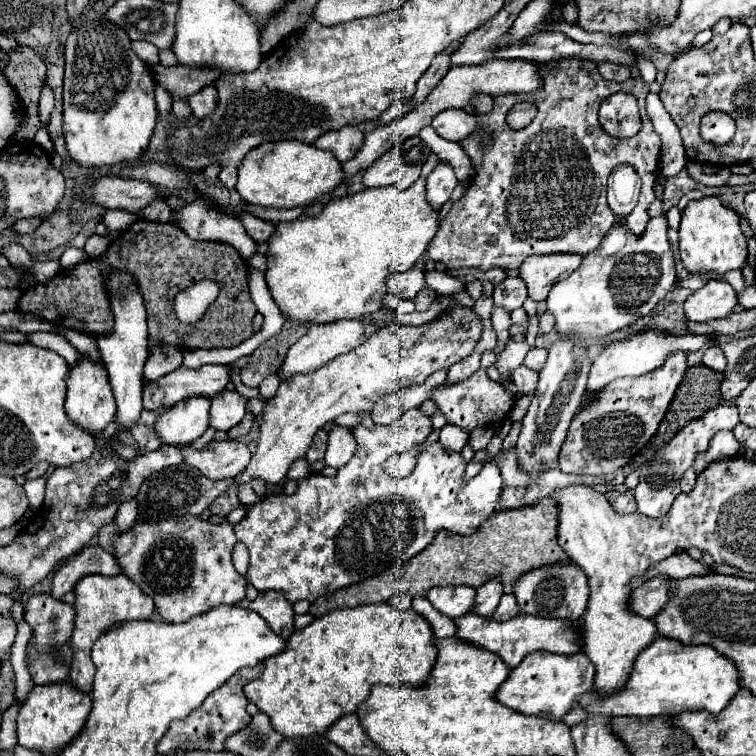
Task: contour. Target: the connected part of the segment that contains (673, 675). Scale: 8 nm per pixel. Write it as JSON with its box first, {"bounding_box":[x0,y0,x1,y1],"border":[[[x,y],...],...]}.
{"bounding_box":[577,638,737,716],"border":[[[655,638],[633,662],[623,690],[611,696],[597,696],[591,688],[577,702],[589,714],[603,716],[675,716],[687,710],[707,710],[717,714],[737,694],[737,668],[717,650],[707,646],[685,646],[671,638]]]}

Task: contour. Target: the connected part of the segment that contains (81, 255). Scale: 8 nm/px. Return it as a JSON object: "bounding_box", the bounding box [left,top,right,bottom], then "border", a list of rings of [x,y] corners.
{"bounding_box":[59,248,89,268],"border":[[[67,248],[63,252],[63,256],[59,258],[59,262],[61,262],[63,268],[71,268],[71,266],[87,262],[87,260],[89,260],[89,256],[85,254],[85,250],[79,250],[79,248]]]}

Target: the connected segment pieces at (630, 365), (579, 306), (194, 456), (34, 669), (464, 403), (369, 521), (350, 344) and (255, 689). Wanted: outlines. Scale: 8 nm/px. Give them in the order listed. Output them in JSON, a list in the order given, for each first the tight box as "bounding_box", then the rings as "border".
[{"bounding_box":[587,328,715,392],"border":[[[647,328],[647,330],[641,330],[639,334],[627,338],[627,340],[621,340],[621,342],[615,342],[611,346],[607,346],[595,360],[593,360],[593,366],[591,366],[591,372],[589,372],[589,382],[587,382],[587,390],[593,392],[593,390],[601,390],[605,388],[609,382],[613,382],[615,378],[623,378],[623,376],[643,376],[655,368],[659,368],[661,364],[665,364],[665,360],[671,356],[671,352],[697,352],[703,344],[709,342],[709,338],[715,336],[713,334],[685,334],[685,336],[675,336],[671,338],[671,342],[667,342],[667,336],[669,332],[665,330],[657,330],[657,328]]]},{"bounding_box":[547,216,675,340],"border":[[[665,216],[651,218],[651,222],[647,224],[647,230],[641,236],[635,236],[629,228],[617,222],[605,234],[601,244],[583,258],[581,266],[569,278],[559,280],[551,288],[547,298],[547,310],[553,312],[557,320],[555,328],[561,336],[573,336],[579,340],[601,338],[649,314],[657,306],[657,302],[671,290],[673,282],[675,282],[675,260],[667,240],[667,218]]]},{"bounding_box":[177,440,251,480],"border":[[[211,440],[205,448],[197,450],[193,446],[177,446],[183,454],[183,462],[197,468],[203,476],[211,480],[225,480],[235,478],[241,474],[249,460],[251,452],[247,444],[239,440]]]},{"bounding_box":[25,594,75,684],"border":[[[37,594],[37,596],[29,598],[27,610],[25,610],[25,622],[33,628],[33,636],[31,636],[29,646],[27,646],[25,662],[27,662],[33,684],[65,682],[69,678],[69,668],[65,668],[67,664],[59,664],[59,660],[55,658],[55,650],[69,642],[74,628],[74,617],[75,610],[72,604],[55,600],[49,594]]]},{"bounding_box":[429,368,515,432],"border":[[[483,368],[477,370],[471,378],[463,380],[463,382],[457,382],[457,384],[443,382],[435,390],[431,390],[429,398],[447,416],[447,422],[461,426],[465,432],[471,432],[475,426],[481,426],[481,424],[495,424],[495,422],[503,420],[515,402],[515,398],[511,394],[507,394],[507,390],[501,384],[489,380],[489,376]]]},{"bounding_box":[235,408,503,602],"border":[[[419,408],[407,410],[389,426],[375,424],[373,428],[365,428],[359,424],[353,428],[353,436],[359,448],[355,450],[353,458],[339,468],[337,476],[325,478],[321,474],[309,474],[303,480],[297,480],[297,490],[293,494],[271,494],[253,504],[247,516],[239,524],[235,524],[237,540],[245,542],[249,548],[247,580],[259,592],[265,592],[265,588],[277,588],[279,592],[285,592],[285,598],[289,602],[315,602],[327,592],[347,588],[391,566],[399,566],[411,560],[415,554],[427,548],[429,542],[433,542],[439,530],[449,530],[465,536],[473,534],[479,524],[485,522],[489,514],[493,514],[501,496],[503,480],[499,468],[495,462],[485,462],[483,470],[475,478],[465,482],[467,462],[463,460],[461,452],[449,452],[439,442],[423,446],[429,434],[431,418],[425,416]]]},{"bounding_box":[281,320,381,380],"border":[[[337,320],[333,324],[311,324],[309,332],[297,342],[293,344],[293,348],[289,348],[285,364],[281,366],[281,380],[291,378],[293,374],[305,374],[315,370],[317,366],[361,346],[373,332],[377,332],[381,326],[377,322],[365,322],[365,320]]]},{"bounding_box":[243,602,437,738],"border":[[[389,602],[333,610],[315,618],[309,626],[295,630],[287,640],[285,652],[267,658],[263,674],[251,680],[243,692],[249,702],[269,716],[273,728],[277,728],[277,732],[281,732],[285,738],[323,734],[341,716],[357,712],[359,704],[363,704],[371,686],[375,684],[409,682],[413,686],[421,686],[437,658],[437,650],[431,640],[433,632],[427,620],[423,620],[415,610],[399,610]]]}]

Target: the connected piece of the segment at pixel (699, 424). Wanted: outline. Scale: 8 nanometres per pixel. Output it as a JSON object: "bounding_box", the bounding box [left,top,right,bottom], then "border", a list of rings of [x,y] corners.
{"bounding_box":[635,404,739,518],"border":[[[719,404],[713,410],[705,412],[701,418],[697,418],[697,420],[689,422],[685,428],[681,428],[663,448],[659,448],[655,452],[655,456],[651,460],[647,460],[641,466],[641,478],[639,478],[639,484],[635,488],[637,510],[645,516],[651,516],[651,518],[659,518],[659,516],[667,514],[675,496],[681,494],[679,480],[681,480],[683,472],[693,466],[695,456],[701,452],[707,452],[711,438],[719,430],[733,430],[737,424],[739,424],[737,406],[735,404]]]}

